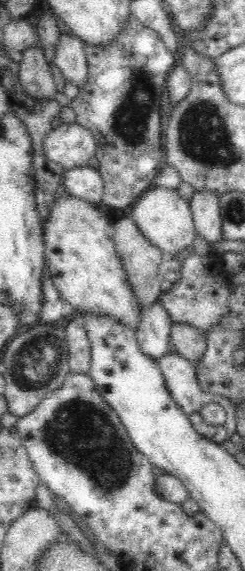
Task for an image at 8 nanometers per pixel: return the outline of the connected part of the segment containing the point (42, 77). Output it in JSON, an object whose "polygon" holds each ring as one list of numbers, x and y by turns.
{"polygon":[[32,46,22,54,17,75,22,90,38,102,54,100,56,84,42,49]]}

